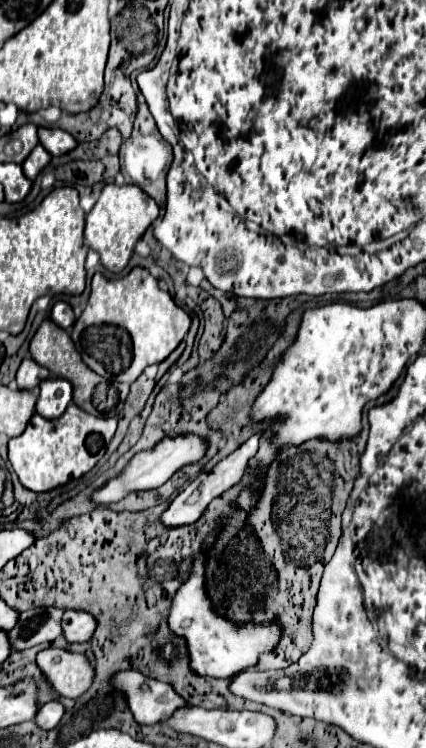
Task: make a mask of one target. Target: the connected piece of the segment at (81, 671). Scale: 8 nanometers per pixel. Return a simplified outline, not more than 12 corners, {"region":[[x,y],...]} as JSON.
{"region":[[44,649],[36,665],[58,697],[92,685],[84,655]]}

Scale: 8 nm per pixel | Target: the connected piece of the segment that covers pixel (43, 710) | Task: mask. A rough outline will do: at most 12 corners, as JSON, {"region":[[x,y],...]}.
{"region":[[50,701],[38,709],[34,723],[48,731],[58,725],[64,707]]}

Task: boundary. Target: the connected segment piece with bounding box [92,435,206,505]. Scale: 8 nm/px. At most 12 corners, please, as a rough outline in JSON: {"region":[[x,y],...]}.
{"region":[[196,435],[166,437],[136,453],[100,487],[100,505],[126,493],[156,489],[180,467],[198,461],[206,443]]}

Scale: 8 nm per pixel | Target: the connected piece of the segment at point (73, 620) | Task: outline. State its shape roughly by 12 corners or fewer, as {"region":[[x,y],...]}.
{"region":[[66,611],[62,635],[68,643],[92,637],[96,619],[84,611]]}

